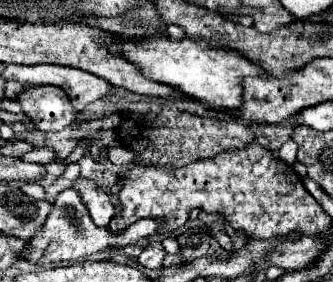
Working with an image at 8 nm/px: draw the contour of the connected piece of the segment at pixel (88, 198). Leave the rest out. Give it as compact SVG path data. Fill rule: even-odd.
M83 177L73 181L71 187L75 187L79 191L79 195L83 199L83 205L89 209L95 225L97 227L107 227L111 217L115 215L115 207L111 205L109 195L101 187L97 187L91 179L83 179Z

